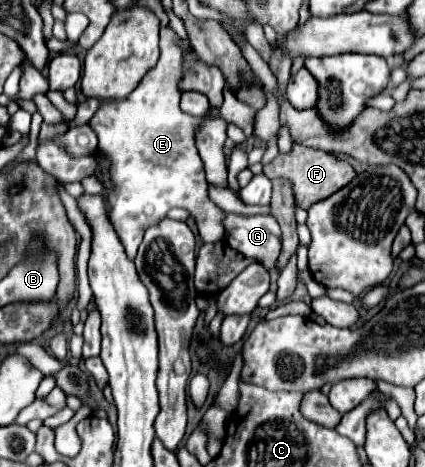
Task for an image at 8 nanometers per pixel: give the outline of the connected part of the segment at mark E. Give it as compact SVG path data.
M169 26L161 28L159 50L161 50L159 62L143 76L143 82L139 82L139 86L123 100L101 102L95 116L87 122L99 138L97 150L109 162L109 176L113 184L111 192L105 198L109 220L131 260L137 254L139 242L143 240L147 226L155 226L157 222L161 222L171 208L185 208L185 210L191 210L191 214L195 214L195 208L199 208L203 202L205 170L195 146L195 134L205 118L189 116L179 108L179 98L181 98L179 84L185 74L185 66L183 66L185 50L181 48L181 36L175 34L175 30L171 30Z

